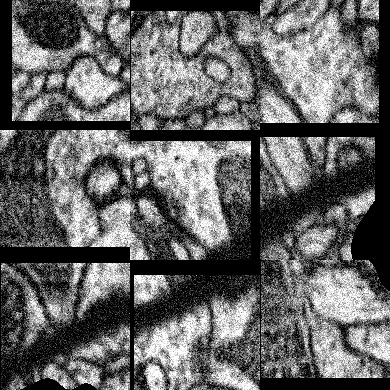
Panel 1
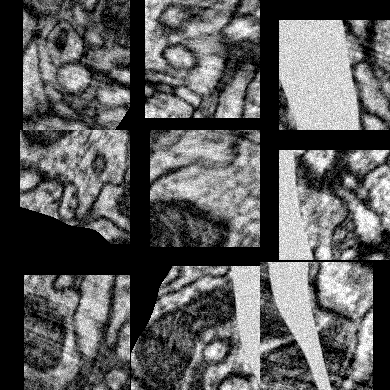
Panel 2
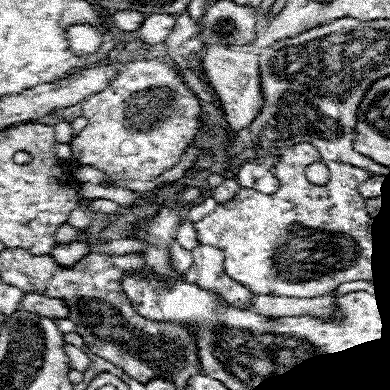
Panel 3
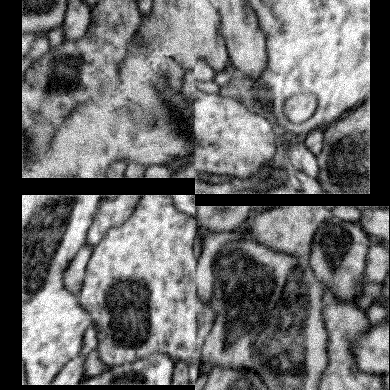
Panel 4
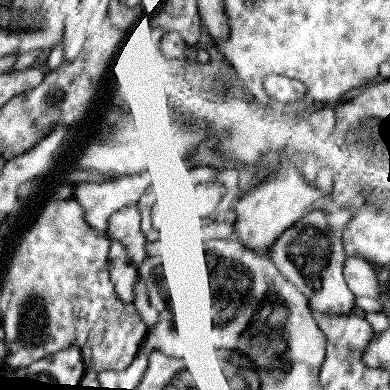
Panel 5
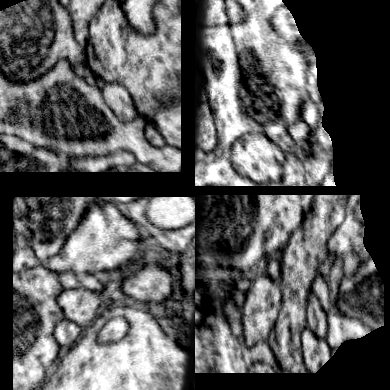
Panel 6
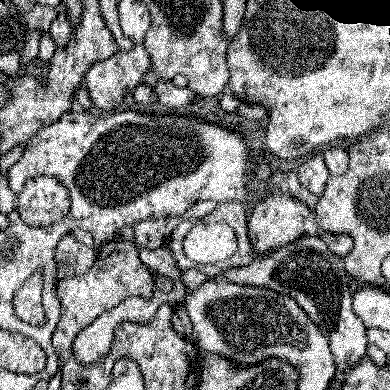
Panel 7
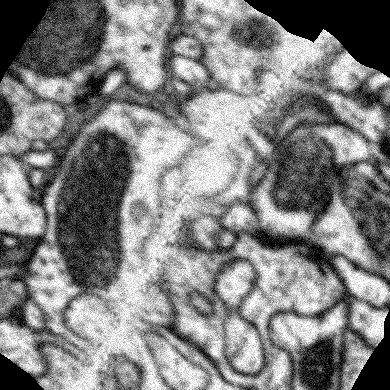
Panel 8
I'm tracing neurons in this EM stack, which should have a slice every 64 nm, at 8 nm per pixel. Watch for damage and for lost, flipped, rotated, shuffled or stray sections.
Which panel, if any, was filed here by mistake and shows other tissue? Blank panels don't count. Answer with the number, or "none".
none

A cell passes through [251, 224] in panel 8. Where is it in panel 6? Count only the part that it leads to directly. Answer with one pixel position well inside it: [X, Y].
[32, 206]

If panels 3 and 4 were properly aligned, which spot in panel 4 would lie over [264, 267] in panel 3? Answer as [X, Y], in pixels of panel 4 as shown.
[113, 262]

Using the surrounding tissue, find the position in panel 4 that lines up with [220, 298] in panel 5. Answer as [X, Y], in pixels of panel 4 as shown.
[247, 303]

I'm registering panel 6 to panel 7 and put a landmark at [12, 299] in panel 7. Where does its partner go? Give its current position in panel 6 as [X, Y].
[229, 59]

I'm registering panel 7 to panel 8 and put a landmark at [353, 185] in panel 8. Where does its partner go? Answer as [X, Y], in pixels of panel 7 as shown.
[283, 370]

